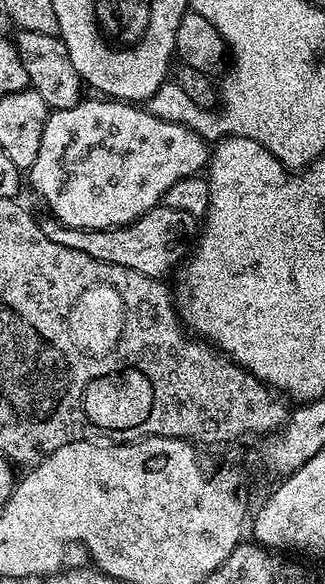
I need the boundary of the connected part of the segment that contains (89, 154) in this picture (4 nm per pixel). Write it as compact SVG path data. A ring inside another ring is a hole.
M107 97L85 98L83 101L74 104L70 109L58 109L49 114L46 125L42 129L42 145L38 145L38 157L34 165L27 172L26 179L32 182L32 187L36 190L36 195L48 206L50 214L56 218L55 222L61 227L73 227L79 231L105 231L111 227L124 227L128 223L133 223L138 217L142 217L150 209L161 206L164 194L169 191L175 183L181 183L183 179L188 179L191 175L200 175L207 168L210 158L209 144L198 134L192 131L185 123L175 123L154 117L151 111L143 106L109 99Z

